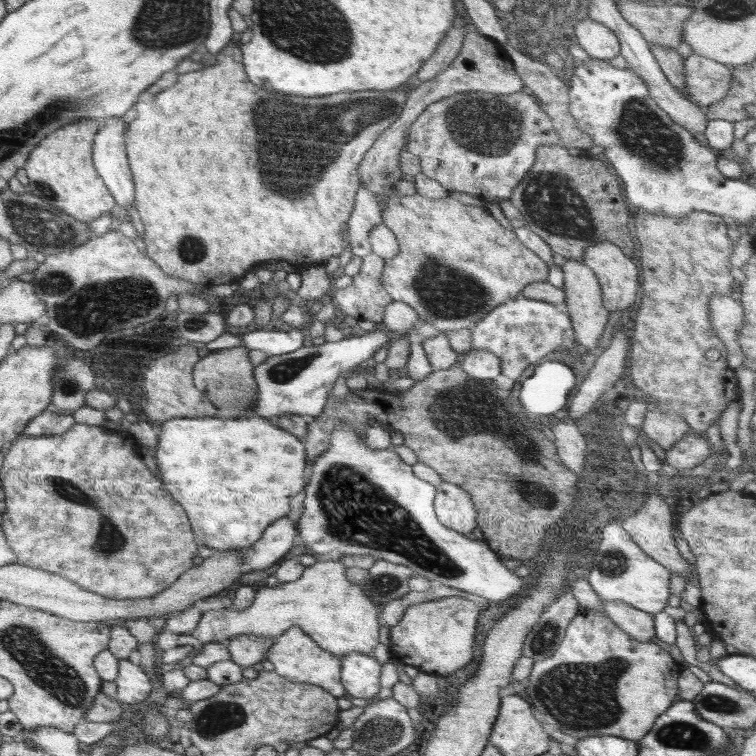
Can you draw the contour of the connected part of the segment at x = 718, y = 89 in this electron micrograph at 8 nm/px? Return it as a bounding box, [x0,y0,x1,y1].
[683,53,733,107]

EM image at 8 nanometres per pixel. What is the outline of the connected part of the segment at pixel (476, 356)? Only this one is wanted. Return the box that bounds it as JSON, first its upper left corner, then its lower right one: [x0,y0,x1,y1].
[460,349,501,380]

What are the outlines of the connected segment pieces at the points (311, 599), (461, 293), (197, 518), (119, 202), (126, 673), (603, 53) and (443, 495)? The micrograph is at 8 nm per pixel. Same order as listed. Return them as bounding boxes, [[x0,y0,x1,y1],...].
[[189,560,379,658],[381,194,549,333],[154,415,306,550],[92,117,137,240],[115,659,154,706],[575,17,620,61],[433,482,477,536]]

